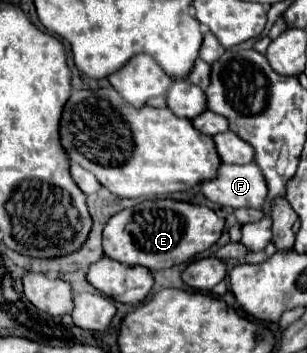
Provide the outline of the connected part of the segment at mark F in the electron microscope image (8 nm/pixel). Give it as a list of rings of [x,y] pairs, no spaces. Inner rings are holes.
[[[221,165],[219,175],[211,181],[201,183],[201,191],[207,199],[223,207],[253,207],[263,209],[269,187],[257,165]]]

